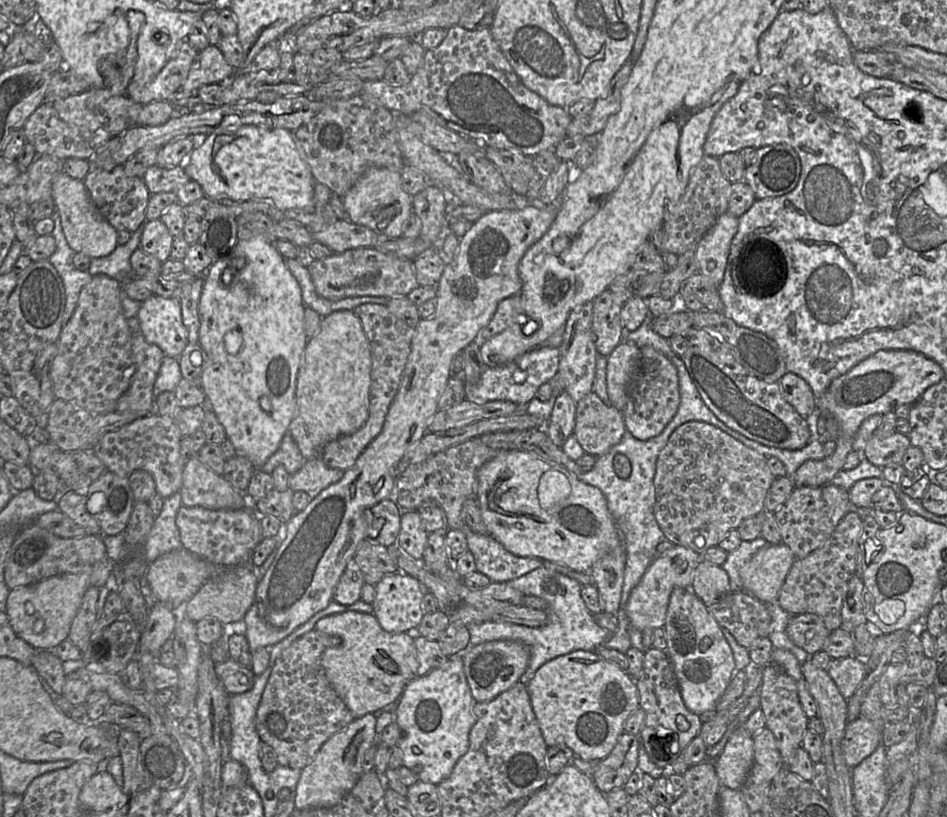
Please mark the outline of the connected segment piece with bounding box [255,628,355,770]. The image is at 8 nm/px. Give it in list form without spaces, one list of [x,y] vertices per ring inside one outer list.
[[[315,628],[296,638],[276,659],[256,711],[255,728],[262,742],[271,746],[277,763],[302,770],[308,765],[332,735],[345,728],[354,716],[330,685],[321,665],[321,655],[327,647],[341,644],[339,637],[331,637]]]

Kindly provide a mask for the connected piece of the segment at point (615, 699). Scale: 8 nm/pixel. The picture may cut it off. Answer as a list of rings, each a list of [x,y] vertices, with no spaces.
[[[575,650],[547,661],[536,671],[526,687],[546,745],[566,745],[576,757],[589,762],[598,762],[612,751],[624,733],[625,721],[640,707],[635,680],[595,651]]]

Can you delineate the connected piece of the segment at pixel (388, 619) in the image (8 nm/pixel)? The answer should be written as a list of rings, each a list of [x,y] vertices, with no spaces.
[[[403,571],[387,574],[375,585],[373,615],[380,626],[389,633],[404,633],[417,629],[424,617],[422,601],[425,593],[425,585],[411,575]]]

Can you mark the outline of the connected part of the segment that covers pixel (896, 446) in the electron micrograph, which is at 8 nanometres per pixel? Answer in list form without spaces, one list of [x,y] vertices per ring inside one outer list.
[[[896,431],[885,438],[873,434],[863,449],[863,457],[881,469],[889,464],[901,465],[903,456],[910,445],[910,438]]]

